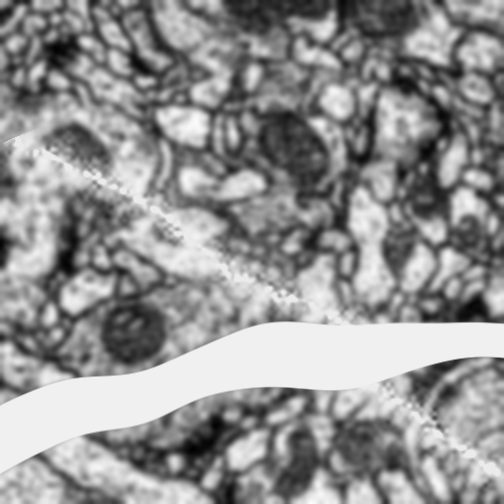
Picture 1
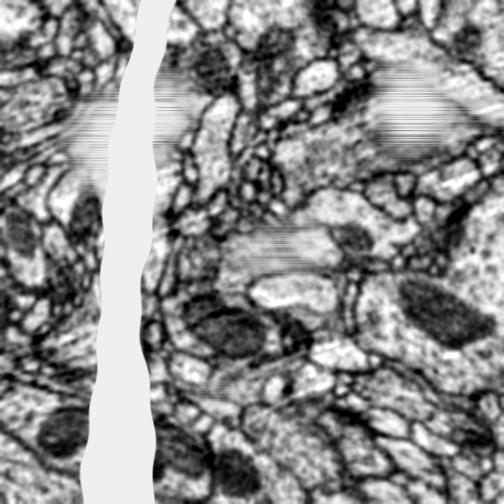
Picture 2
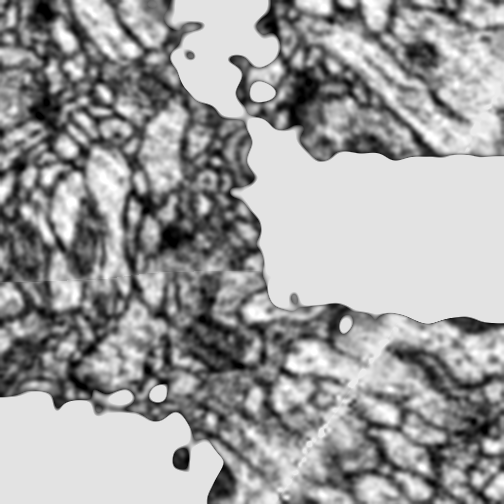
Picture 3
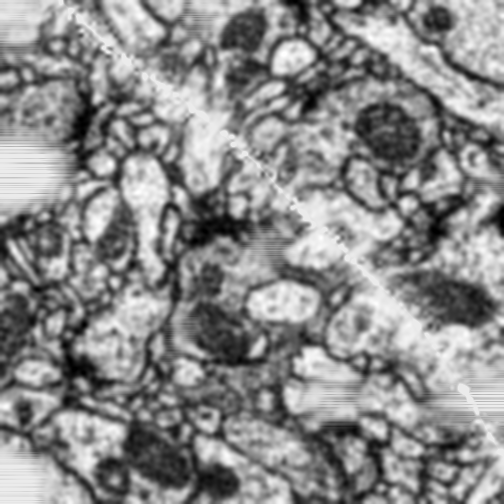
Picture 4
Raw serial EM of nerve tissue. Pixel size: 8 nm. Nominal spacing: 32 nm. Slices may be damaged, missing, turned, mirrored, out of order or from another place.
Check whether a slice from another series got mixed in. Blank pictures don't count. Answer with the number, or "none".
none

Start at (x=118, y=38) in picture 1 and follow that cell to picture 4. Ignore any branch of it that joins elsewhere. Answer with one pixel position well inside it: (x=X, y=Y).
(x=393, y=470)

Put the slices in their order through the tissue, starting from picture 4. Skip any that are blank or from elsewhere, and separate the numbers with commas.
4, 3, 2, 1

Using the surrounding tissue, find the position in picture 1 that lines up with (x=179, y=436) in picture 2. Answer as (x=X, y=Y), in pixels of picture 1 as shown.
(x=363, y=25)

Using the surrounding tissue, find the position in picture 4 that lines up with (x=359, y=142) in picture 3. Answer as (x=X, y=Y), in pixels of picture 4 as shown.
(x=373, y=110)

